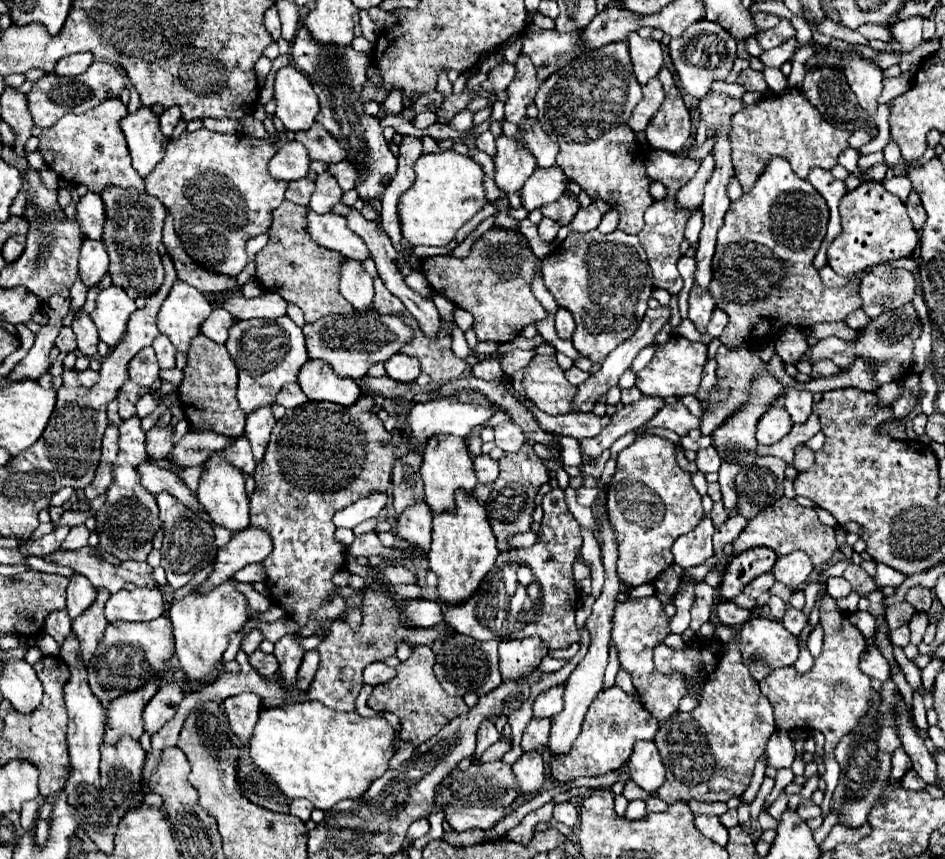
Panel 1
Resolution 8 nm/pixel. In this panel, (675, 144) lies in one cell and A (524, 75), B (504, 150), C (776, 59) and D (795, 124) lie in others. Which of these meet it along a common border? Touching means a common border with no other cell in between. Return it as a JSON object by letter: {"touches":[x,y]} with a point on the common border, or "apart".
{"A":"apart","B":"apart","C":"apart","D":"apart"}

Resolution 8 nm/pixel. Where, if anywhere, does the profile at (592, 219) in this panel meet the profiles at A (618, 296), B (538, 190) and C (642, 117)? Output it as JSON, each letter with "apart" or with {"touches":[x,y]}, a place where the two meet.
{"A":{"touches":[583,232]},"B":"apart","C":"apart"}

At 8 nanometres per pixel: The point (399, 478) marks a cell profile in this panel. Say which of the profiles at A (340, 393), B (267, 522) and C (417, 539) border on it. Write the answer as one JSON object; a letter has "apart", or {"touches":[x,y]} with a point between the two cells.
{"A":"apart","B":{"touches":[391,474]},"C":{"touches":[409,505]}}

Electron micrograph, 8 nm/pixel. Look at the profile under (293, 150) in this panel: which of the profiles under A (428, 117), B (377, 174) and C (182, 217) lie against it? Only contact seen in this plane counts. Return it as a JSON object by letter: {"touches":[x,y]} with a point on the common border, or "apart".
{"A":"apart","B":"apart","C":{"touches":[271,174]}}

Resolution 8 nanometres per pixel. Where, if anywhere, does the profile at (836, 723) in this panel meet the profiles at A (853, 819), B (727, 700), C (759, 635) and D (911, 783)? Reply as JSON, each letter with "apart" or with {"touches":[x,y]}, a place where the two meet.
{"A":{"touches":[839,741]},"B":{"touches":[769,703]},"C":{"touches":[774,669]},"D":"apart"}

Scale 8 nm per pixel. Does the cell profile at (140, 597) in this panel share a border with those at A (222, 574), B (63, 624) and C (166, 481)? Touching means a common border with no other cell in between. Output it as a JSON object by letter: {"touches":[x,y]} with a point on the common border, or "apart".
{"A":"apart","B":"apart","C":"apart"}

